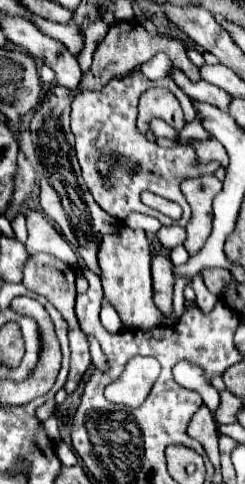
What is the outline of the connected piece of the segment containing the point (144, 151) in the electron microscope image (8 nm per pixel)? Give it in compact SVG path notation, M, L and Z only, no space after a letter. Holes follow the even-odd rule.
M139 69L133 73L111 79L101 91L81 91L73 99L71 111L71 131L75 135L75 151L81 165L81 175L85 179L87 189L91 191L95 203L113 217L125 219L131 211L143 213L143 203L139 195L143 191L157 193L169 201L175 201L183 207L183 215L179 221L159 219L163 225L181 225L185 227L189 221L189 203L179 193L179 173L215 173L219 169L217 161L199 163L197 153L191 145L175 145L171 149L153 145L139 129L137 129L137 103L143 91L151 87L169 89L183 107L185 123L195 119L195 109L191 99L175 85L173 79L147 79ZM103 179L111 181L111 187L105 187Z

